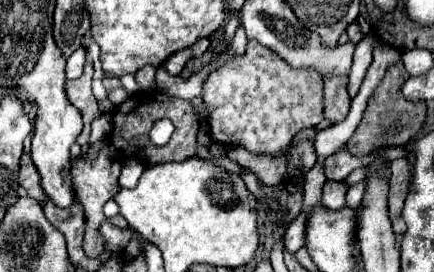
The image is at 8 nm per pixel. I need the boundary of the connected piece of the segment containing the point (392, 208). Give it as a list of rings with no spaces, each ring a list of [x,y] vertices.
[[[393,160],[391,162],[391,178],[389,178],[389,216],[393,222],[395,234],[403,234],[407,230],[401,210],[409,190],[409,162],[407,160]]]

